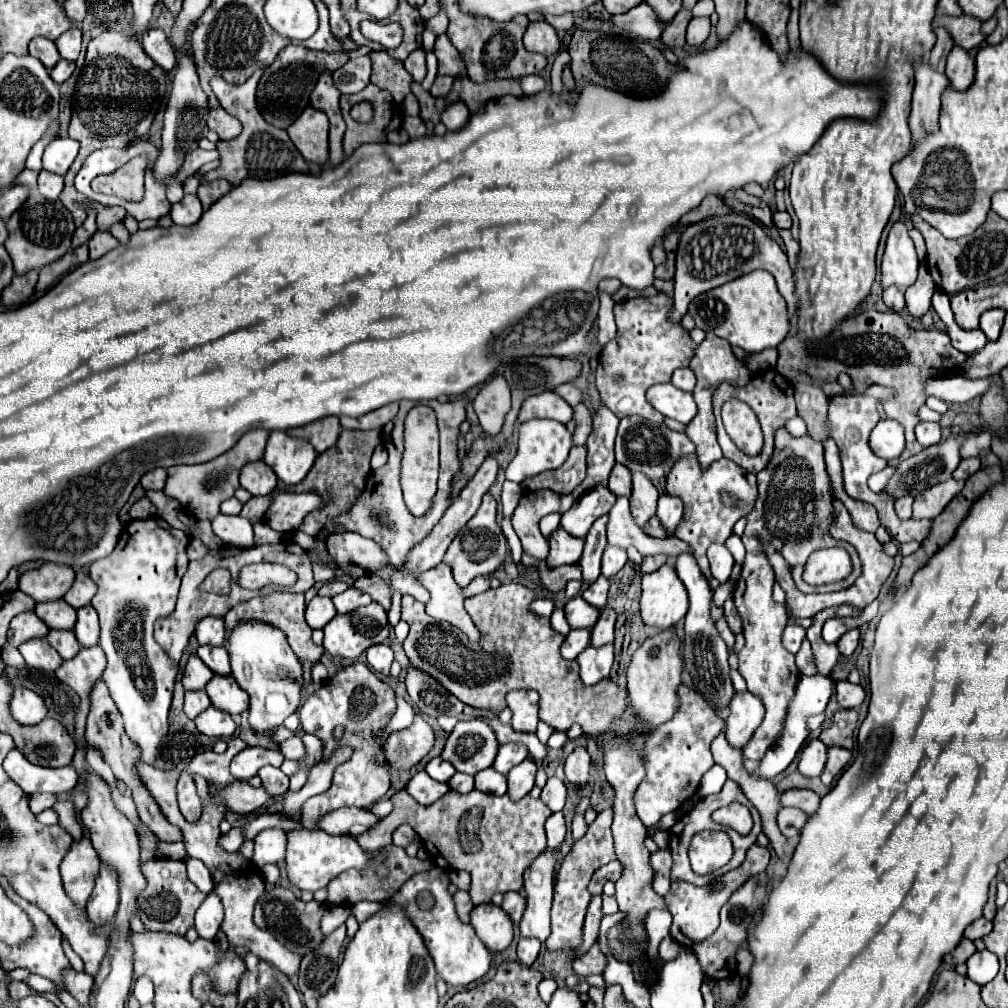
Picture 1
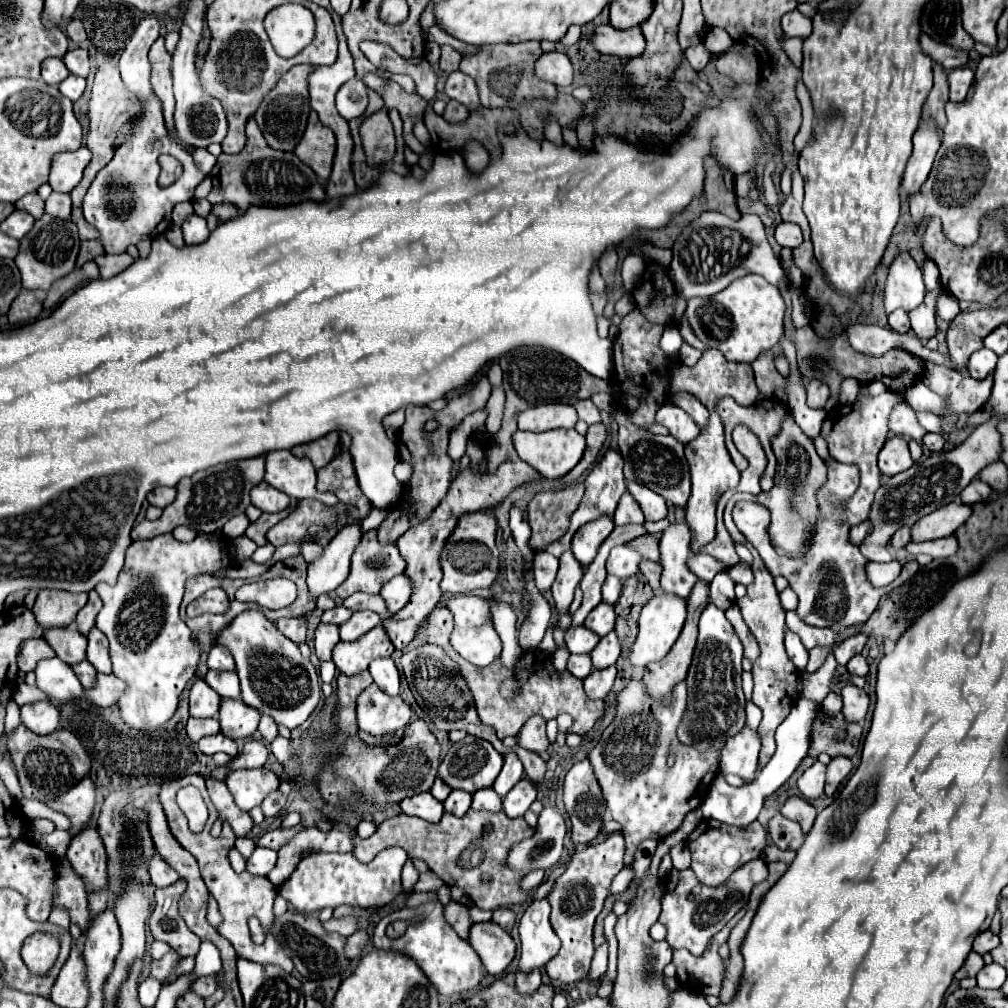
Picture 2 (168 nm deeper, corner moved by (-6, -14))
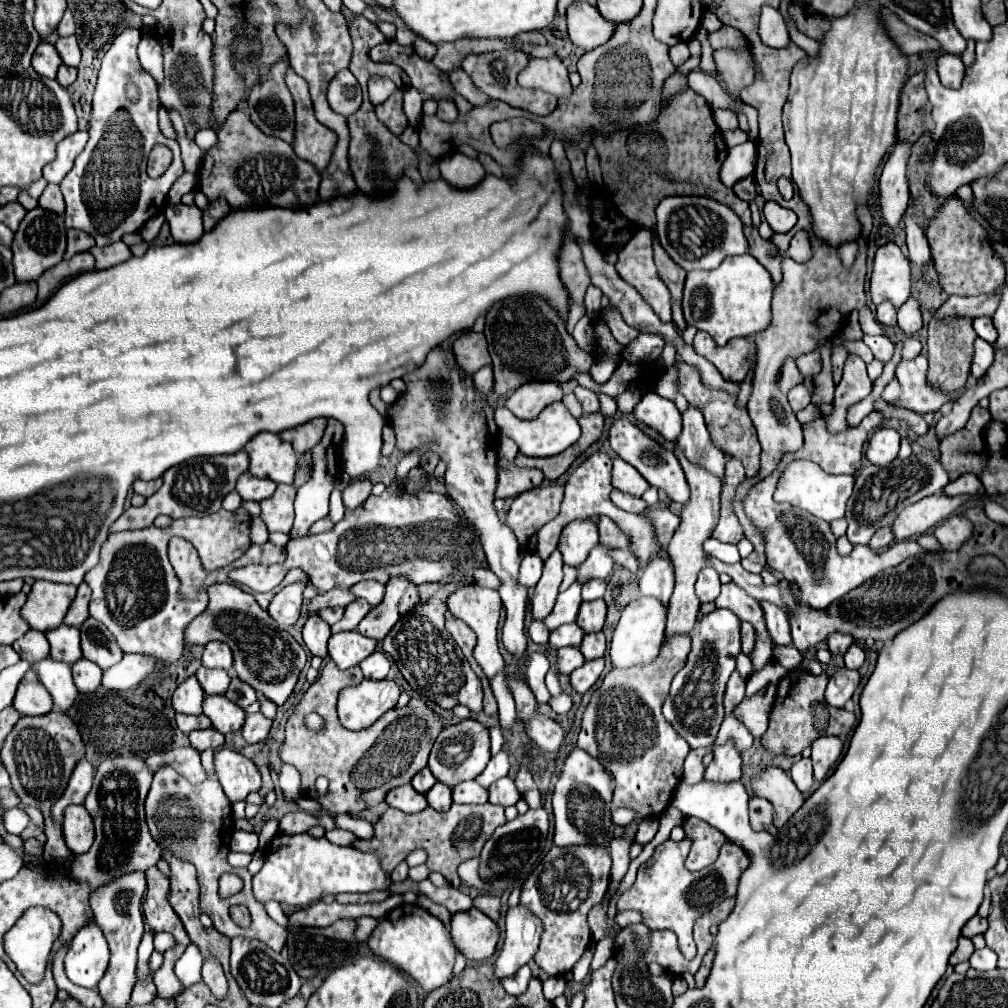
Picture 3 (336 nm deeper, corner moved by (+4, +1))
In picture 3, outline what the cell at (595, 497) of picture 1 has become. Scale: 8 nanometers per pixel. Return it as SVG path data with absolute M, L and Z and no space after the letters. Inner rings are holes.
M572 520L564 526L558 550L564 556L564 564L580 566L582 560L590 554L590 548L598 544L598 526L588 520Z

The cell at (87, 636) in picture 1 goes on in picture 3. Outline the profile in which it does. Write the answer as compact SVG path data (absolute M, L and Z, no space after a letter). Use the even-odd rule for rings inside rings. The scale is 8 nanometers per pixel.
M88 618L86 624L80 626L80 632L82 632L82 654L94 664L98 664L102 670L122 660L122 652L118 644L114 644L114 636L110 636L110 632L102 622Z

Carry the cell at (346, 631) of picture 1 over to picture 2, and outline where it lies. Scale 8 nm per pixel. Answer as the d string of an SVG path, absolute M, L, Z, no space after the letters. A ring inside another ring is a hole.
M382 625L374 627L366 635L362 635L358 641L352 643L338 643L334 647L334 663L344 675L356 675L368 669L372 659L378 657L390 657L394 651L394 645L388 641L386 631Z

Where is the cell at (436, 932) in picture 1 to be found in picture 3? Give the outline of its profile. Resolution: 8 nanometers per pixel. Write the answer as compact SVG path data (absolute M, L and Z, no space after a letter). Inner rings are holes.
M402 904L390 910L384 918L380 918L378 926L368 938L368 946L374 954L404 968L404 972L410 974L426 992L432 992L434 988L450 982L452 966L458 954L450 930L428 910L412 904Z

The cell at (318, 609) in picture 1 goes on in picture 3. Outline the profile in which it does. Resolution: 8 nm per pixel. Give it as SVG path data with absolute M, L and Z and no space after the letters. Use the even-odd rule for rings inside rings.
M316 614L308 616L304 630L302 630L302 636L304 636L304 644L308 646L308 650L314 656L322 656L322 658L328 656L326 642L330 638L330 626L320 616L316 616Z

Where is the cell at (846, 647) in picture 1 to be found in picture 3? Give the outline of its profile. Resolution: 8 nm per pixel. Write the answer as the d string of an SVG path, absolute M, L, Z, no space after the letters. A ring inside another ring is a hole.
M852 644L844 654L844 664L846 664L846 668L856 668L858 670L862 666L864 658L866 658L864 650L858 644Z

